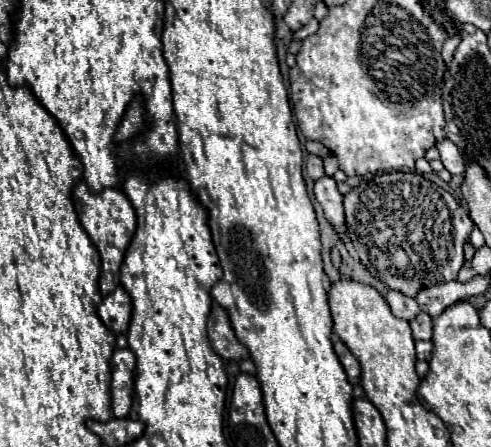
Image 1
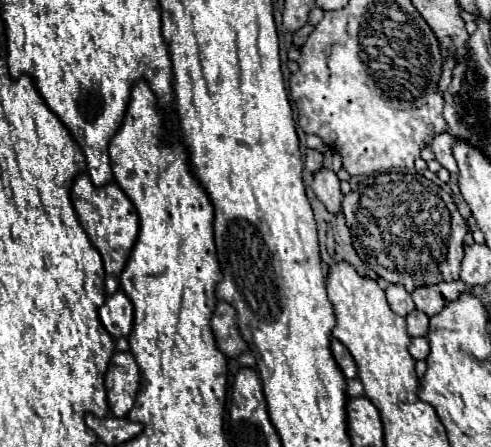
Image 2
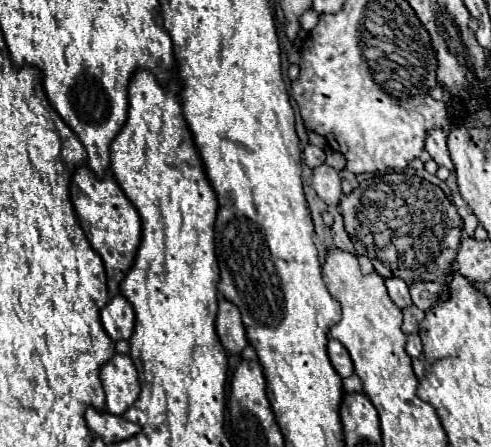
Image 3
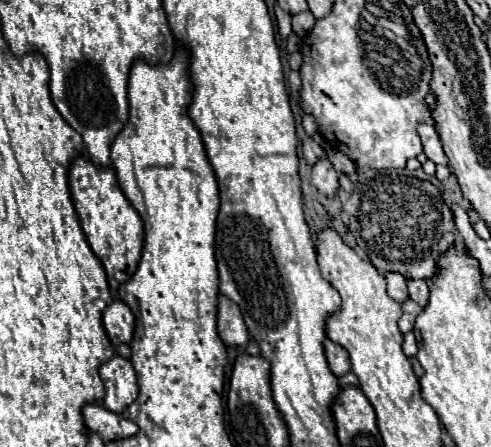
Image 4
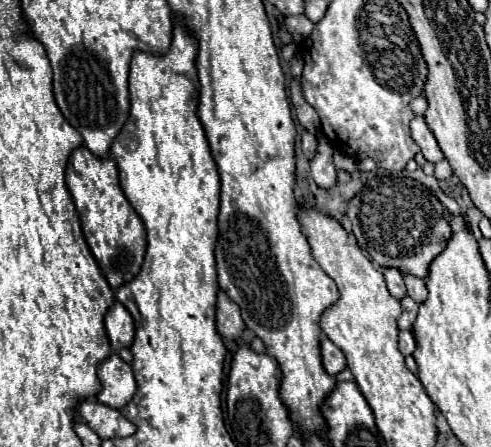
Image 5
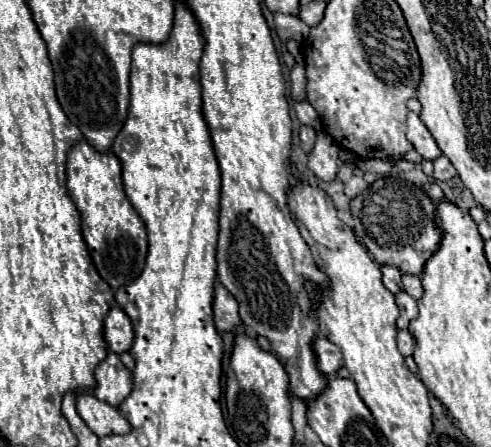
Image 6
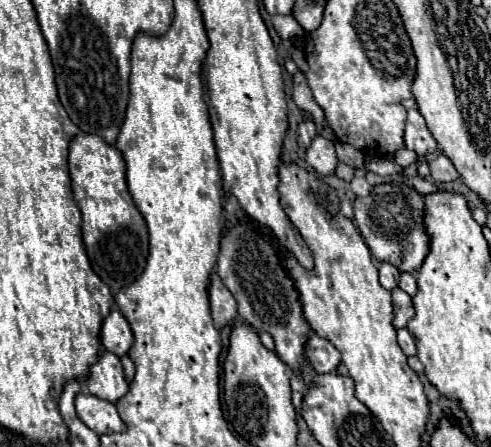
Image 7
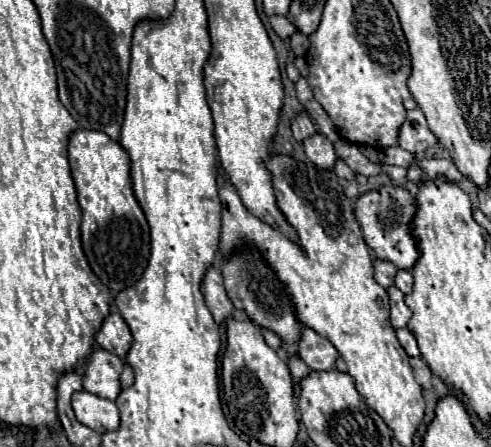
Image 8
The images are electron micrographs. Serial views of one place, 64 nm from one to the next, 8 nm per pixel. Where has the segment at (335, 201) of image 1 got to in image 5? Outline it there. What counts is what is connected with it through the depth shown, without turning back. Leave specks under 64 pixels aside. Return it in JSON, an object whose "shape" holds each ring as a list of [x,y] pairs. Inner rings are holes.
{"shape":[[[320,138],[318,152],[316,152],[314,160],[310,162],[314,182],[326,190],[336,186],[336,168],[332,162],[332,152],[334,152],[334,148],[330,146],[330,142],[326,138]]]}

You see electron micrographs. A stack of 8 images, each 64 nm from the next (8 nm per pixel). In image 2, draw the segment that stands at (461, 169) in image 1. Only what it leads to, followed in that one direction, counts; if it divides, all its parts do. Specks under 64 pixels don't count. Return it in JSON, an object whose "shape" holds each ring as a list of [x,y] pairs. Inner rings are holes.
{"shape":[[[444,132],[444,134],[438,134],[434,140],[432,140],[432,150],[436,154],[436,160],[450,172],[450,174],[456,174],[458,172],[458,166],[456,166],[456,160],[452,156],[452,144],[454,144],[454,138]]]}

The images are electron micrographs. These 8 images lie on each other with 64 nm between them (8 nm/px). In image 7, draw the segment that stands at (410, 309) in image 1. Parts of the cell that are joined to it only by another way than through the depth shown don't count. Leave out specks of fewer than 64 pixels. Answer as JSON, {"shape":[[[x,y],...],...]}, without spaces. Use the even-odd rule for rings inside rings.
{"shape":[[[380,262],[378,264],[378,274],[380,274],[380,284],[386,288],[386,290],[394,290],[398,284],[398,276],[400,276],[400,270],[388,262]]]}

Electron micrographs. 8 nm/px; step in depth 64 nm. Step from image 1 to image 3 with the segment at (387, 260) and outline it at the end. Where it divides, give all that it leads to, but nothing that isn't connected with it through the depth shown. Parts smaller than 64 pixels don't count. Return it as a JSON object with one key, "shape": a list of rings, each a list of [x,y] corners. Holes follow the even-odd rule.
{"shape":[[[404,172],[376,174],[362,180],[348,196],[342,198],[340,210],[344,216],[346,232],[358,254],[370,258],[374,270],[382,278],[402,278],[408,286],[414,282],[448,282],[454,272],[454,260],[462,238],[462,218],[450,198],[434,184],[420,176]]]}

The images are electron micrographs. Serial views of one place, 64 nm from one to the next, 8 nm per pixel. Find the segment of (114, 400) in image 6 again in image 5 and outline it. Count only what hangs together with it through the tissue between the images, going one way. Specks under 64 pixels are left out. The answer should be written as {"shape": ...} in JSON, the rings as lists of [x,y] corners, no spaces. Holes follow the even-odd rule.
{"shape":[[[112,354],[98,366],[98,378],[102,382],[102,392],[98,394],[98,400],[102,404],[120,410],[124,408],[124,404],[128,404],[128,400],[132,400],[136,392],[134,372],[130,364],[126,364],[124,360],[120,362],[118,354]]]}

